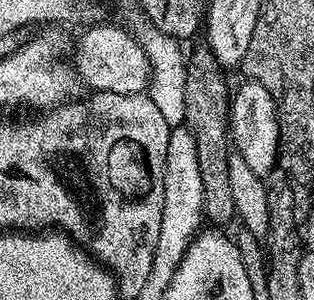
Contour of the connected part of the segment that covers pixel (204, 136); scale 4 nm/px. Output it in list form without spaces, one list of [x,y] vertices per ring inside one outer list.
[[[200,46],[193,50],[192,54],[187,57],[187,72],[185,74],[185,104],[182,113],[183,119],[186,121],[186,127],[193,132],[196,136],[196,145],[198,146],[199,166],[202,170],[202,186],[204,187],[204,214],[210,221],[213,220],[213,225],[224,226],[228,219],[233,219],[236,216],[236,207],[234,206],[234,198],[230,194],[230,174],[228,173],[228,153],[230,151],[230,87],[228,88],[228,80],[226,77],[225,69],[220,67],[220,63],[214,58],[214,54],[206,46]]]

